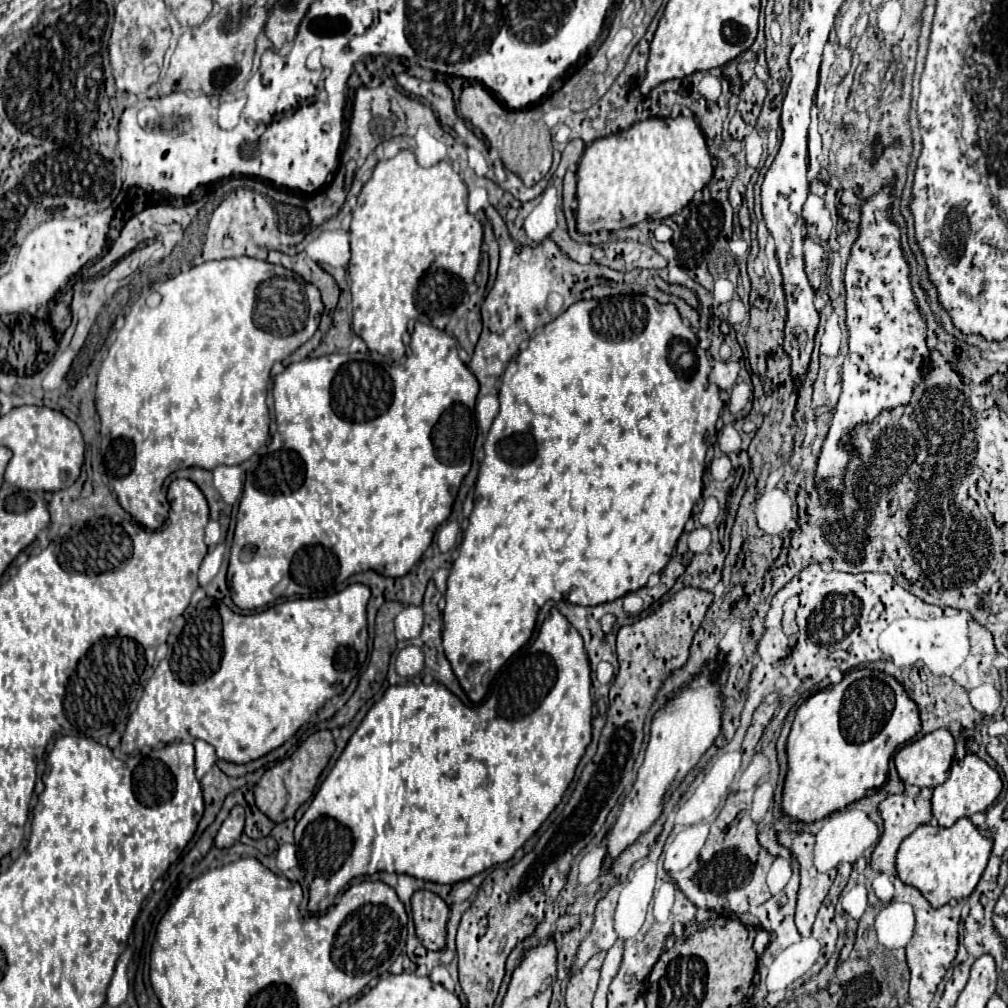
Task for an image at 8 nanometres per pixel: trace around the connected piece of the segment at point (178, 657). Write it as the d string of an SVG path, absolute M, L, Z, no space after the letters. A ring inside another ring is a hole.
M350 584L346 586L342 592L336 592L332 596L324 596L324 598L298 598L298 600L284 600L280 604L274 604L262 612L256 614L236 614L232 612L226 604L222 602L212 602L206 604L198 602L194 608L194 614L186 620L186 626L182 630L182 634L178 636L178 640L172 644L172 654L168 658L164 658L158 668L154 670L154 676L150 678L148 686L142 692L142 698L138 702L136 712L132 712L128 724L126 724L126 732L122 736L122 752L130 754L134 748L142 748L142 746L156 746L158 742L174 742L180 740L184 734L190 734L192 738L200 738L206 740L208 744L212 744L216 748L216 756L226 760L226 762L234 762L234 764L246 764L250 760L256 760L264 754L268 754L270 750L282 746L290 736L296 734L296 730L308 722L308 718L320 710L324 706L324 702L336 694L342 694L346 690L346 686L350 684L352 676L358 672L358 666L362 666L362 662L366 660L366 646L368 646L368 630L366 630L366 604L370 598L370 588L364 584ZM218 616L222 620L222 644L220 644L220 626L218 626Z

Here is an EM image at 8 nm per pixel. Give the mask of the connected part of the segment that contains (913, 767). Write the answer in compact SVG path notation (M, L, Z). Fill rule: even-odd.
M940 728L902 746L894 756L894 764L904 784L936 788L948 778L952 758L954 738L948 730Z

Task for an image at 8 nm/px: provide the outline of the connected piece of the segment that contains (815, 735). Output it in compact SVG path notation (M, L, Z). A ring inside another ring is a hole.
M864 668L844 674L840 684L816 692L796 710L796 718L786 742L788 772L782 790L782 812L798 822L816 822L864 798L868 790L882 788L888 778L888 762L892 752L914 738L918 730L921 730L921 720L916 702L910 700L904 688L892 676Z

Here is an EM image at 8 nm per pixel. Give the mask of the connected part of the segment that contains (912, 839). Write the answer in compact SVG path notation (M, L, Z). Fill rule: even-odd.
M960 818L950 828L922 824L906 836L896 852L896 872L904 884L918 888L926 900L940 908L952 898L960 900L974 892L990 858L992 840L982 836L970 818Z

